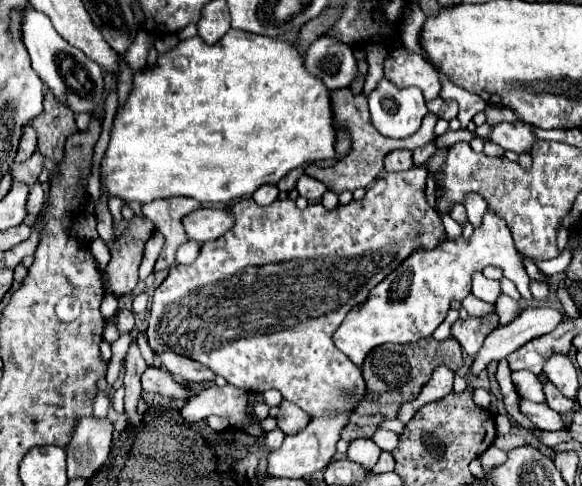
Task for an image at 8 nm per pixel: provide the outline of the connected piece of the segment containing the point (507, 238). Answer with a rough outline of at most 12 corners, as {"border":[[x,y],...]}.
{"border":[[492,209],[470,239],[416,249],[332,335],[360,367],[382,343],[430,337],[488,265],[530,301]]}

